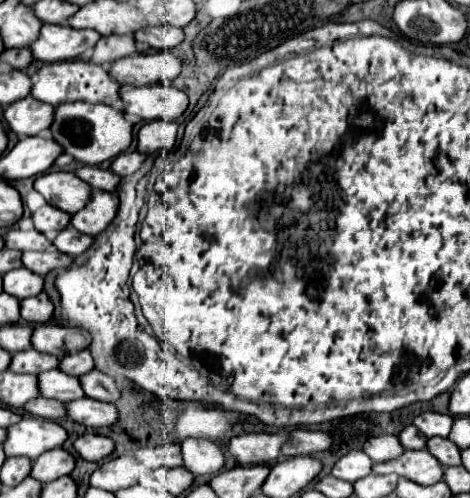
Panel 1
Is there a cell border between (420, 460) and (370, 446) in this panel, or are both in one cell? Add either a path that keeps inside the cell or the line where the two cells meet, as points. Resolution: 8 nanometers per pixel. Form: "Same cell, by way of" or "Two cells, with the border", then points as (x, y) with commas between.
Two cells, with the border (374, 464), (389, 462), (393, 459), (397, 459), (397, 457), (400, 457), (406, 450)

